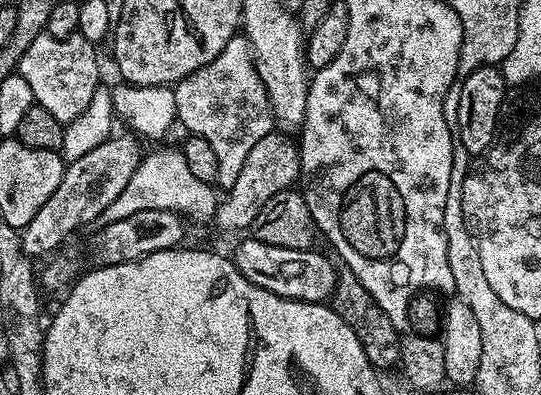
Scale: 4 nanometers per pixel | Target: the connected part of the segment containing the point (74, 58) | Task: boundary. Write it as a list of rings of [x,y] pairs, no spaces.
[[[47,32],[39,34],[32,44],[24,52],[19,60],[16,70],[24,80],[28,80],[28,88],[32,88],[32,96],[35,103],[44,107],[56,120],[63,124],[78,122],[85,110],[95,105],[94,93],[98,90],[98,54],[95,43],[84,40],[81,36],[73,36],[68,39],[54,39]]]

